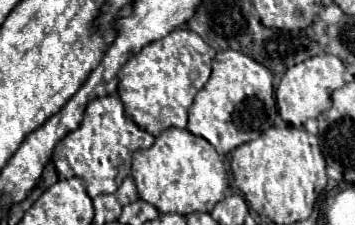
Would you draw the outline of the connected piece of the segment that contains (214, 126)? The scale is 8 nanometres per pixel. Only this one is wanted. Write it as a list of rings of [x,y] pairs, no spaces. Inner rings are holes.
[[[225,49],[215,55],[213,73],[189,107],[187,129],[193,135],[205,137],[219,155],[227,155],[235,147],[257,139],[275,123],[275,117],[277,105],[271,71],[241,51]]]

